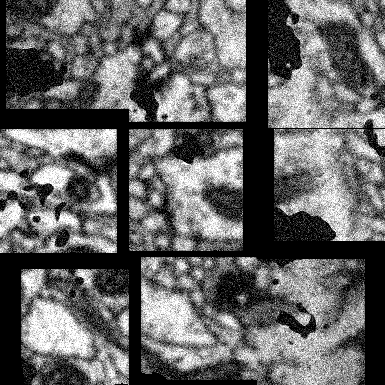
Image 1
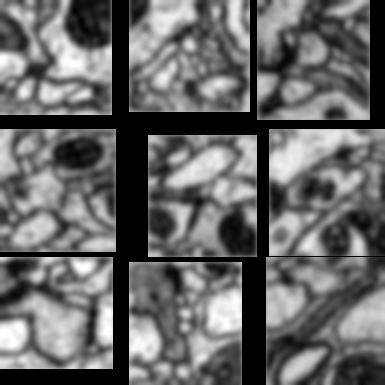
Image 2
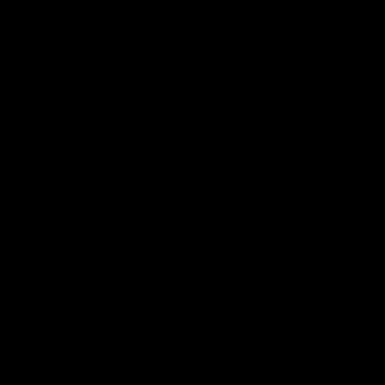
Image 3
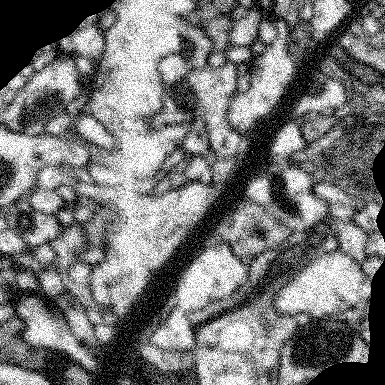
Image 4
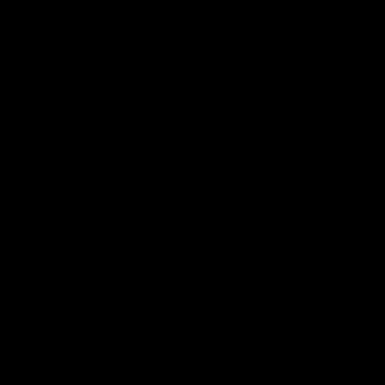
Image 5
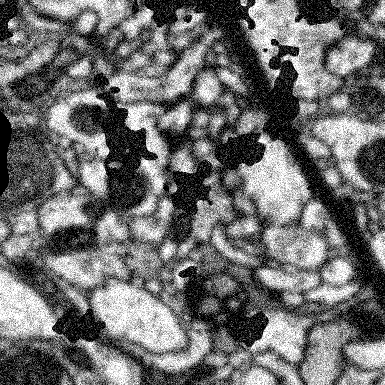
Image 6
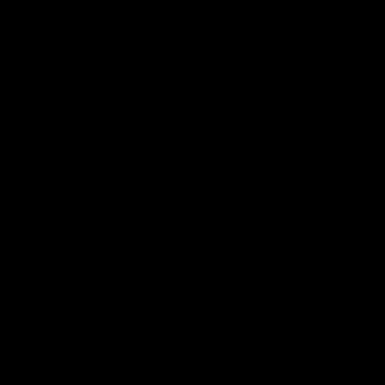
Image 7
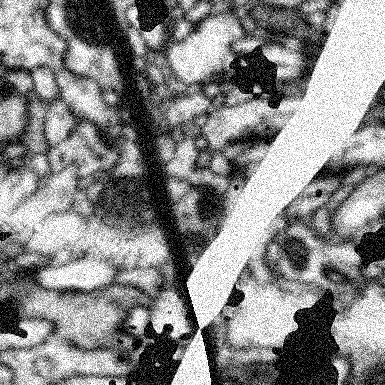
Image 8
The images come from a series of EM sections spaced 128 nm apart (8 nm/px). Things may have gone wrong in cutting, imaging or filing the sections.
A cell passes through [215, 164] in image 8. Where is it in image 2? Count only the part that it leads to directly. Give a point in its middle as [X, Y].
[324, 188]

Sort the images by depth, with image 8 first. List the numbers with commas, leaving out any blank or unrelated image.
8, 2, 6, 4, 1

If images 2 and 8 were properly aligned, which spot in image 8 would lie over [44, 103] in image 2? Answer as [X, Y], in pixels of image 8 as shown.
[68, 99]

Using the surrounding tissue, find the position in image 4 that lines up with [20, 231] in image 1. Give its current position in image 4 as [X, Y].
[305, 204]

